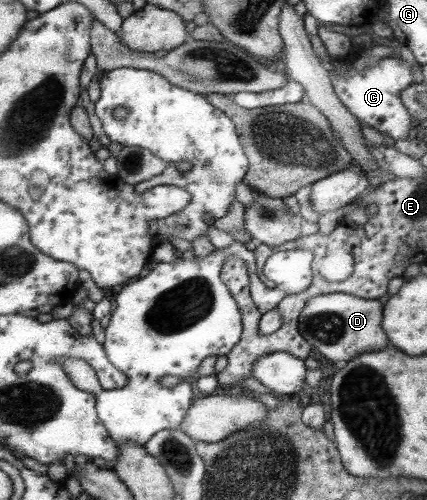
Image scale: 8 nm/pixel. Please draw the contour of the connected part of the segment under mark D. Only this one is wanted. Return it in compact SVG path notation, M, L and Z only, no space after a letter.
M345 293L315 295L305 301L299 317L299 332L319 355L337 365L351 362L359 354L387 348L389 341L381 329L382 309L377 300L359 298Z

